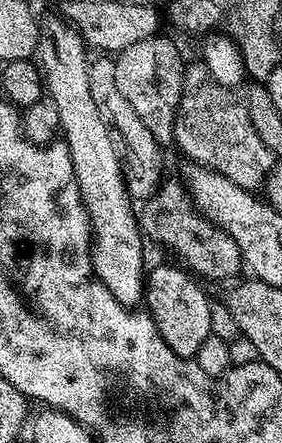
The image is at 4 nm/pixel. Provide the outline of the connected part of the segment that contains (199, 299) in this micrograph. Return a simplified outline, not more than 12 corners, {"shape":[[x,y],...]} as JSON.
{"shape":[[185,268],[145,274],[144,305],[164,343],[192,359],[214,313]]}

